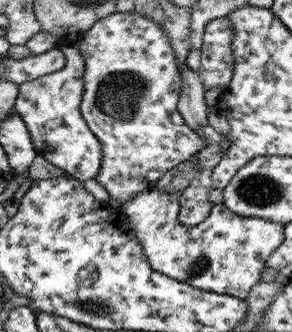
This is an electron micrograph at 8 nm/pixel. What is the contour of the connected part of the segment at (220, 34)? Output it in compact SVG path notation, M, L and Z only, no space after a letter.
M227 16L214 19L205 26L198 71L205 90L229 85L235 68L231 40L233 29Z

